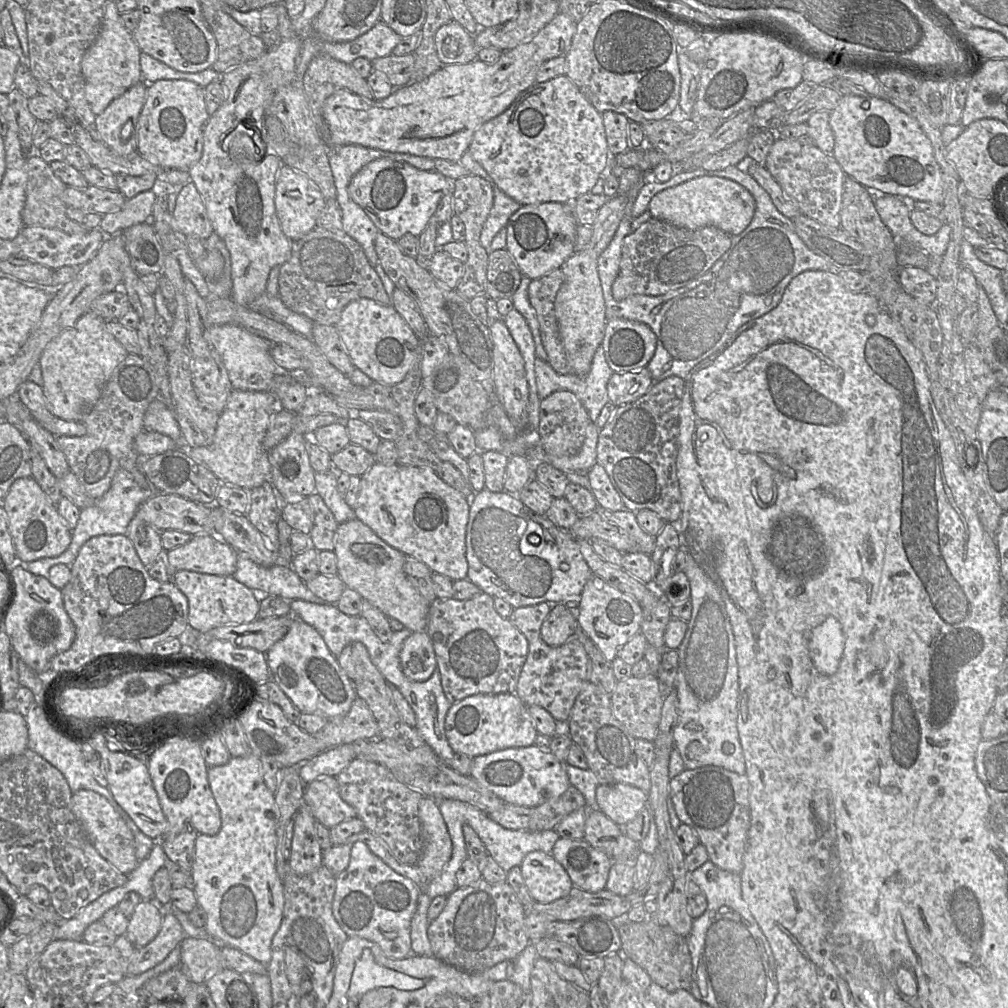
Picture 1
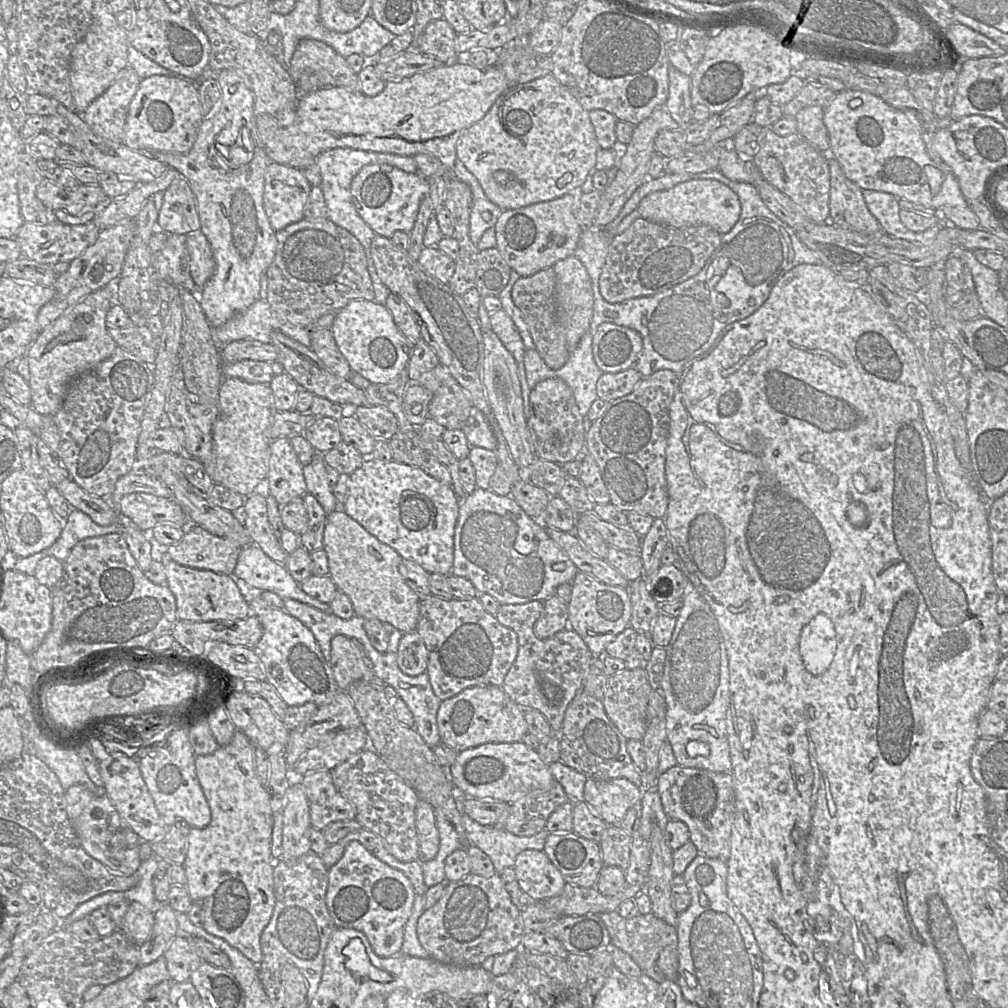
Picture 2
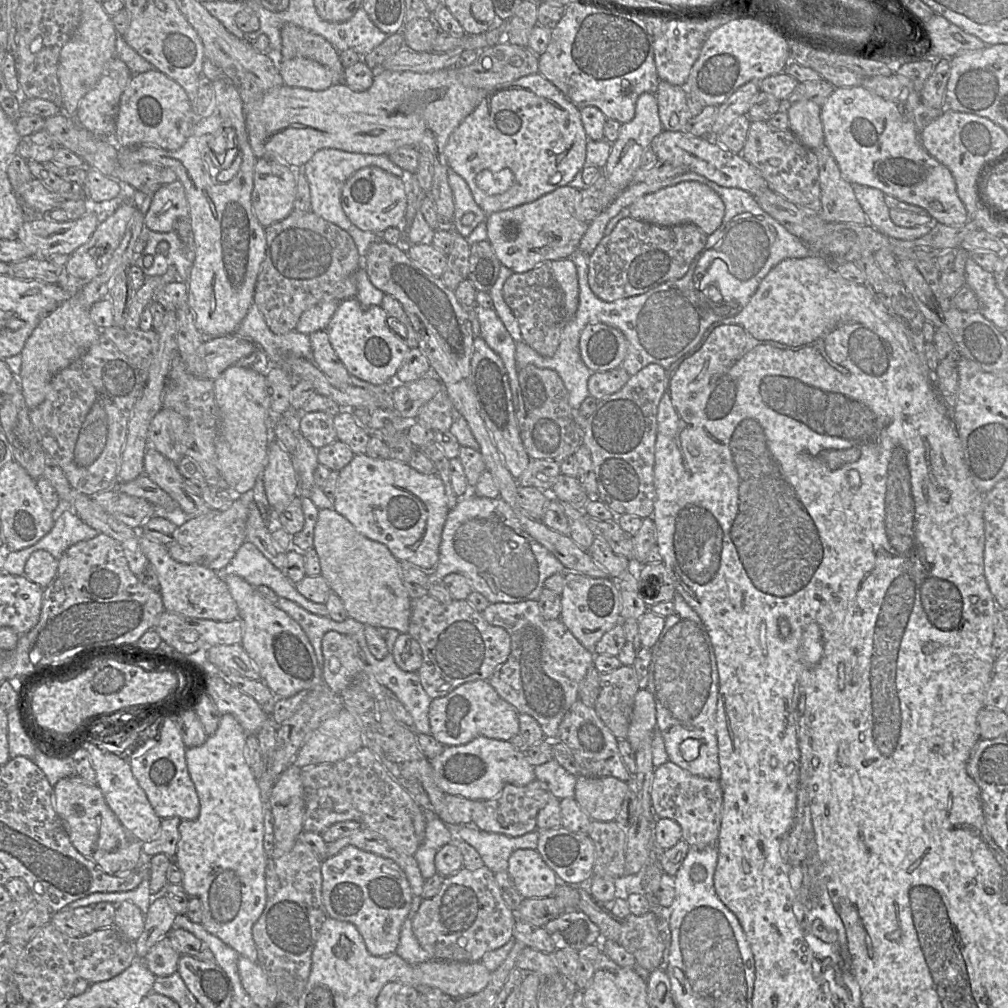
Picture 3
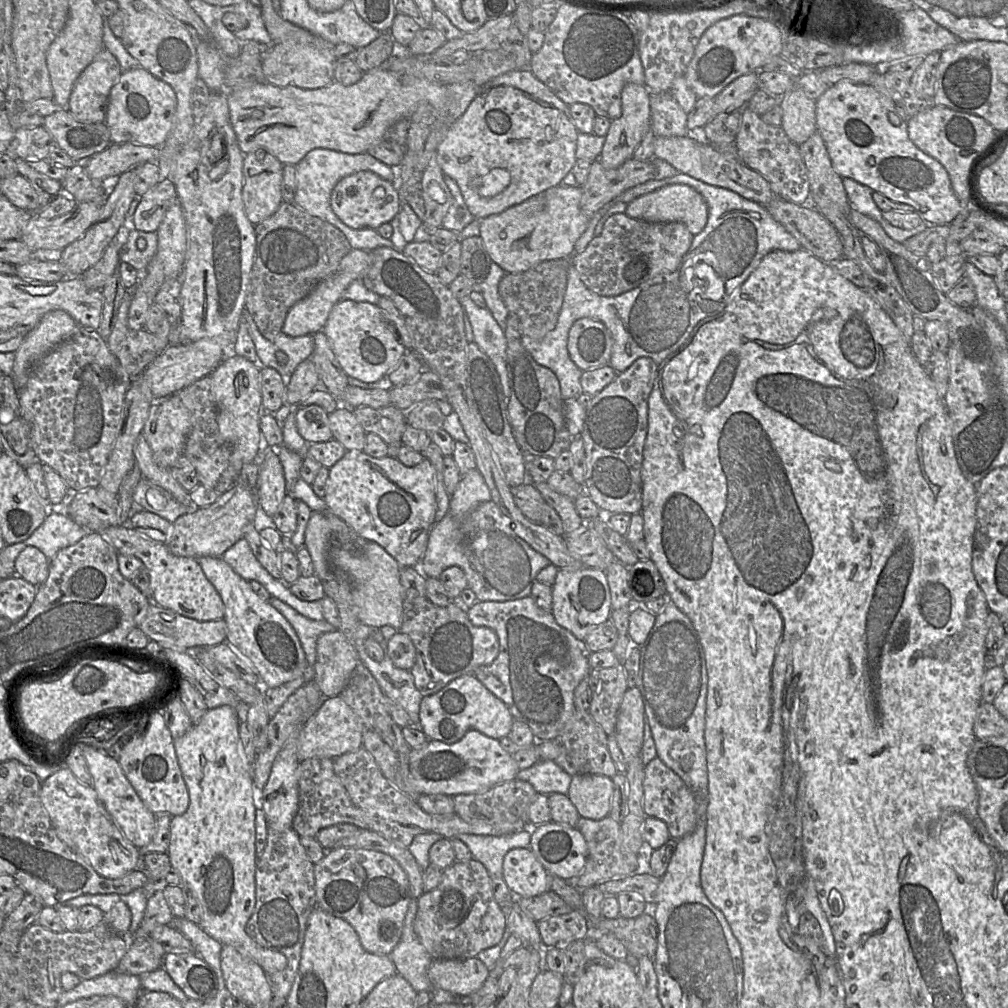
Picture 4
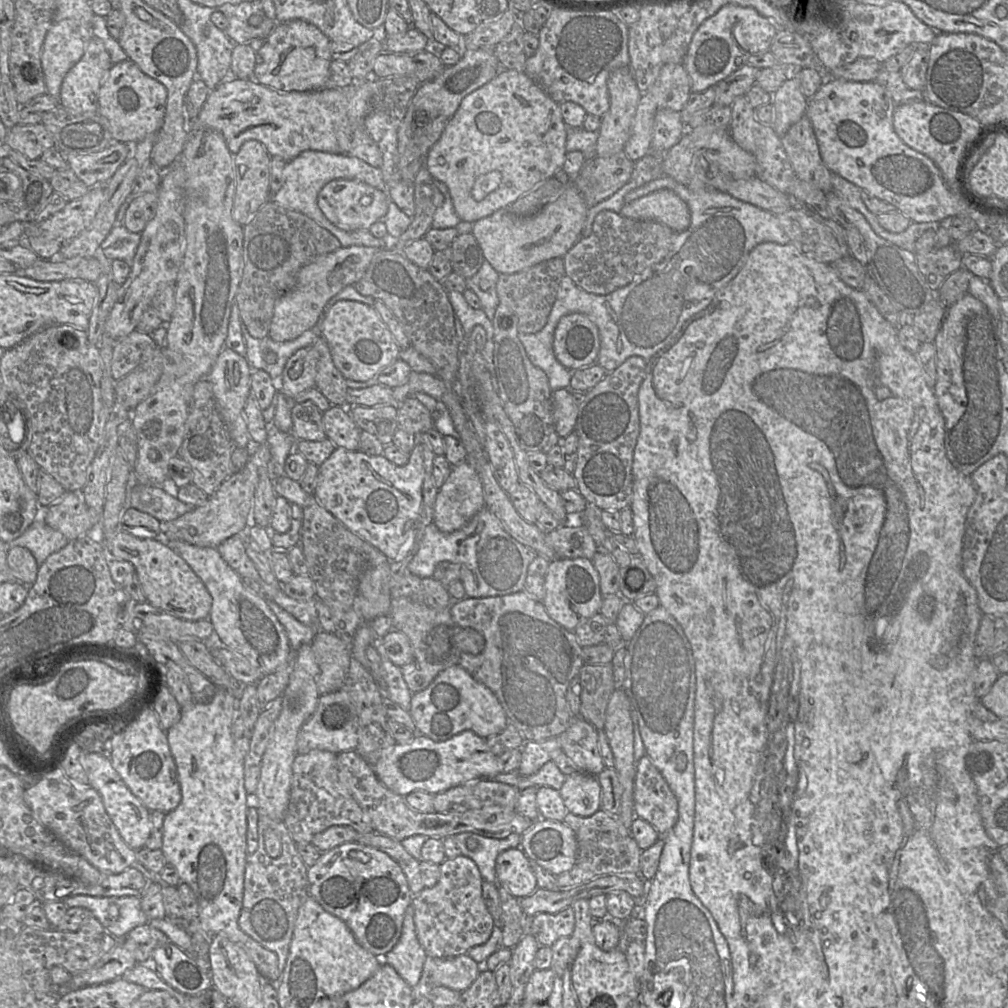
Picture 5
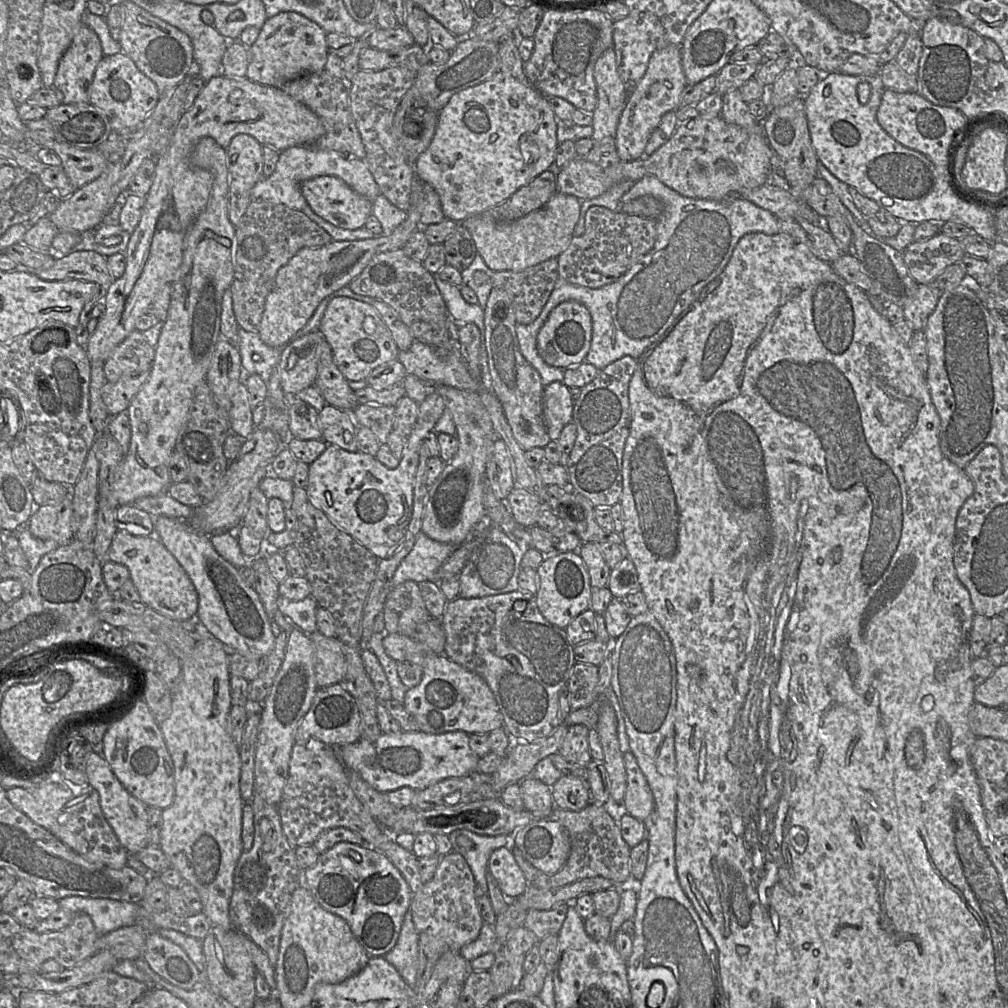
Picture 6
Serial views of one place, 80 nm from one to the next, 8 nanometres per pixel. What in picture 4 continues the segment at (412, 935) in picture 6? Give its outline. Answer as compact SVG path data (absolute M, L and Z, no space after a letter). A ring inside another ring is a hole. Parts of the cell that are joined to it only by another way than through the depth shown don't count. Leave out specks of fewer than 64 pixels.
M412 898L404 918L401 938L388 956L397 973L405 978L416 992L431 992L434 987L427 976L427 970L433 958L420 943L413 928L417 906L417 898Z

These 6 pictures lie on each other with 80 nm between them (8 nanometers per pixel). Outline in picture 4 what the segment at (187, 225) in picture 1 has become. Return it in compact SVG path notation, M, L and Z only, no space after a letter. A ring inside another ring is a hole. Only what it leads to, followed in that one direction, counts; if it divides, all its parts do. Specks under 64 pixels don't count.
M172 181L157 183L141 200L133 215L135 228L142 232L156 232L162 223L166 211L178 202L178 194Z

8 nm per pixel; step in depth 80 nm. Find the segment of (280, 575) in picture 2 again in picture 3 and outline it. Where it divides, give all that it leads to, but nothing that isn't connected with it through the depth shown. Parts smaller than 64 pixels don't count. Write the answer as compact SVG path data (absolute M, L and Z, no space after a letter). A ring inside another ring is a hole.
M246 540L237 550L229 565L220 574L234 574L253 587L264 585L278 597L298 604L310 613L328 616L325 604L308 600L301 595L285 573L276 568L250 541Z

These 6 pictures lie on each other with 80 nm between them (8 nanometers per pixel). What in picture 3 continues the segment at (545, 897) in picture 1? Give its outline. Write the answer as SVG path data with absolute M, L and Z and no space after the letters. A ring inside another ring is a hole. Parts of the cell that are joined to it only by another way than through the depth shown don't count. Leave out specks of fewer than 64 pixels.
M519 849L508 860L507 872L523 898L553 896L560 881L536 849Z

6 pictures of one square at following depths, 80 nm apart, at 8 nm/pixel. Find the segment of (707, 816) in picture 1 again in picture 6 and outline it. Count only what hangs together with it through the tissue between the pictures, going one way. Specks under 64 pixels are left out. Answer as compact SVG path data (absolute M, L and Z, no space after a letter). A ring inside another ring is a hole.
M632 752L624 753L624 763L627 787L623 805L628 814L643 821L654 809L653 793Z

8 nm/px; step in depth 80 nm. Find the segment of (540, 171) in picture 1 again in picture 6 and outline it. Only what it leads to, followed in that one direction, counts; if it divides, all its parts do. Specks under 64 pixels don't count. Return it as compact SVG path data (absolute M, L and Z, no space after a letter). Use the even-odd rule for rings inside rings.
M498 71L483 83L454 94L439 111L433 139L417 158L414 173L436 191L446 219L462 222L504 202L555 162L557 117L546 97L532 85Z

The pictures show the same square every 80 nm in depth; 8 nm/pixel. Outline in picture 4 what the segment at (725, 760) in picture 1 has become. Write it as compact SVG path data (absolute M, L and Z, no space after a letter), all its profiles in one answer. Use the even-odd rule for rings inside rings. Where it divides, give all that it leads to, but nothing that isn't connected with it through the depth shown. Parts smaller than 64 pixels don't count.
M670 601L665 607L665 609L661 613L656 615L655 624L651 632L649 633L645 643L643 645L632 645L631 650L633 647L641 648L643 653L643 661L641 663L640 673L635 679L634 687L637 687L641 691L643 696L646 724L649 727L653 740L655 742L657 758L659 758L667 767L673 770L689 786L689 788L695 793L697 797L705 797L707 793L707 783L708 783L706 744L705 744L705 738L704 738L705 725L706 725L706 697L707 697L707 687L708 687L708 673L707 673L706 663L705 663L703 650L702 650L698 633L695 630L693 623L688 618L688 616L685 615L681 610L679 610L672 601ZM674 746L678 747L678 750L680 751L691 750L691 753L687 755L687 756L690 756L689 761L691 762L691 768L682 766L681 760L683 759L683 756L681 756L680 759L676 759L673 756L671 756L671 750L674 749Z

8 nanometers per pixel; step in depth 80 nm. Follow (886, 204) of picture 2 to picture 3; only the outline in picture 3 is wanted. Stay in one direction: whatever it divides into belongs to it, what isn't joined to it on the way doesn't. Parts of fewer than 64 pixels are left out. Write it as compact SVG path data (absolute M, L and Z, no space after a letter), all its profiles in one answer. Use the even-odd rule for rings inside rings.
M852 184L852 187L869 224L889 237L914 240L926 235L938 224L935 220L931 220L918 227L900 227L891 220L890 209L885 203L885 194L881 190L860 184Z

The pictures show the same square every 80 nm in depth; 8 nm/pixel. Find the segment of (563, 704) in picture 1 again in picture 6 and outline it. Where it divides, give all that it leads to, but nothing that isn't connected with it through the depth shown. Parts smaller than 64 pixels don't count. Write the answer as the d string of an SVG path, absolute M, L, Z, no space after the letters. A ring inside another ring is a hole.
M517 590L483 598L457 597L447 602L440 621L446 637L444 655L486 682L502 713L503 727L513 740L542 740L565 722L559 719L559 697L566 692L567 682L576 664L574 645L568 640L565 629L543 617L535 595Z

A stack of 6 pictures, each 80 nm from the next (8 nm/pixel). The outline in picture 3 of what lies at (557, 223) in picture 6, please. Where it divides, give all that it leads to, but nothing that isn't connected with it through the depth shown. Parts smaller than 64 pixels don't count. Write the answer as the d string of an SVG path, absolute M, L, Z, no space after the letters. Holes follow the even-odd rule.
M563 186L533 202L488 215L485 221L488 235L487 240L492 245L501 264L510 268L515 273L523 273L544 263L547 263L550 268L551 262L569 258L578 248L582 237L589 227L588 222L578 217L580 194L580 189Z

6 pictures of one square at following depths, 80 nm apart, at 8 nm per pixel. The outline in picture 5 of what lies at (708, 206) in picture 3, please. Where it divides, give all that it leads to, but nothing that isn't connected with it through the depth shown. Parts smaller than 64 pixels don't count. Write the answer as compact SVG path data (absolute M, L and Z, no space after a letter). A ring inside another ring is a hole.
M669 189L658 190L627 203L619 213L632 219L653 220L675 232L686 230L691 220L687 204Z

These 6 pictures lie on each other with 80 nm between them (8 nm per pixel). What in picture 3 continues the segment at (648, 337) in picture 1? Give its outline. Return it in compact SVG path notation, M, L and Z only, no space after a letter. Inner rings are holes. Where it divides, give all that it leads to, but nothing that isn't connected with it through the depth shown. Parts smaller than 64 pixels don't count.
M597 323L587 325L579 337L583 362L593 372L620 368L627 352L624 334L615 327Z

